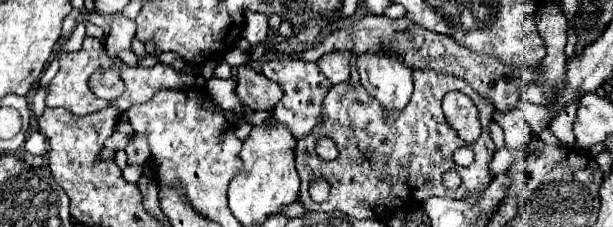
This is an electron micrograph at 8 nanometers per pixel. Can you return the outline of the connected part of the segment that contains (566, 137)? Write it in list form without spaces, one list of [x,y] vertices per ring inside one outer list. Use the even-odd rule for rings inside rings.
[[[572,102],[572,106],[564,108],[564,112],[560,112],[560,114],[556,116],[556,120],[550,124],[550,130],[558,136],[558,140],[560,140],[564,146],[574,146],[574,136],[572,136],[574,114],[576,114],[576,102]]]

